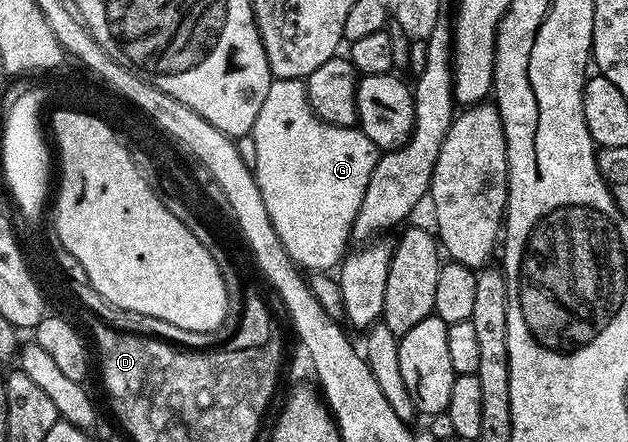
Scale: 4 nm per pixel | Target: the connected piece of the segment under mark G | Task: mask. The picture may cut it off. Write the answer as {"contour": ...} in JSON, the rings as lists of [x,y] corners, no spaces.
{"contour":[[[273,79],[270,91],[266,91],[266,100],[262,102],[262,111],[258,111],[258,119],[254,119],[252,152],[257,157],[255,167],[256,182],[262,191],[262,199],[266,202],[266,211],[270,211],[270,223],[274,223],[274,231],[278,231],[278,239],[292,256],[292,260],[304,271],[332,271],[339,266],[346,256],[352,236],[352,224],[358,215],[358,207],[362,207],[362,195],[366,195],[366,183],[370,183],[370,171],[374,171],[378,150],[369,137],[358,127],[347,125],[331,125],[320,118],[310,107],[308,96],[304,90],[304,81],[294,79]]]}

